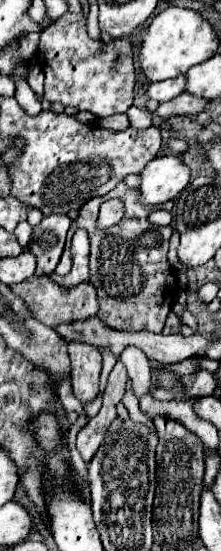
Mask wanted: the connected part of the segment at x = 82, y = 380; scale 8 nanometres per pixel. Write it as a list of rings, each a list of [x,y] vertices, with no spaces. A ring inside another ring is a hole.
[[[70,343],[68,353],[72,363],[72,393],[82,405],[86,405],[98,395],[102,355],[96,347],[84,343]]]

